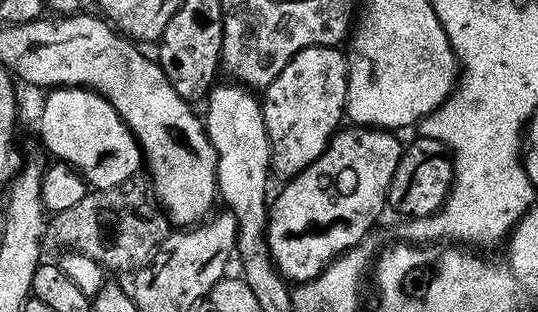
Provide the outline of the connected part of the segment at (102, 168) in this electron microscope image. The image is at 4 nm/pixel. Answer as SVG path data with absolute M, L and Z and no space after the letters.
M56 88L49 94L52 95L49 96L48 103L40 114L40 138L44 141L45 148L56 157L53 159L77 170L93 191L118 188L123 182L129 182L141 173L140 143L137 142L128 125L120 119L115 108L101 94L93 94L90 90L79 88Z

